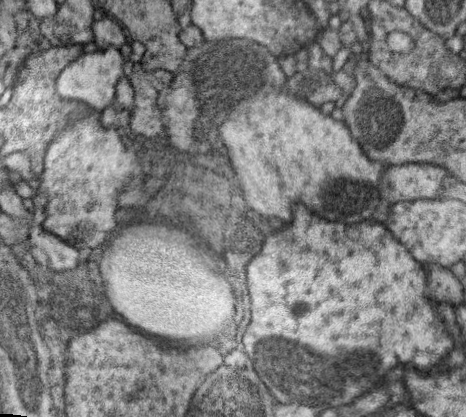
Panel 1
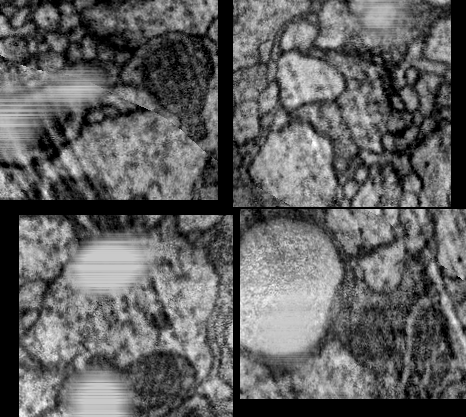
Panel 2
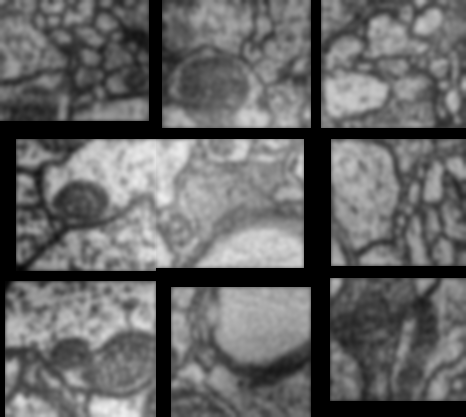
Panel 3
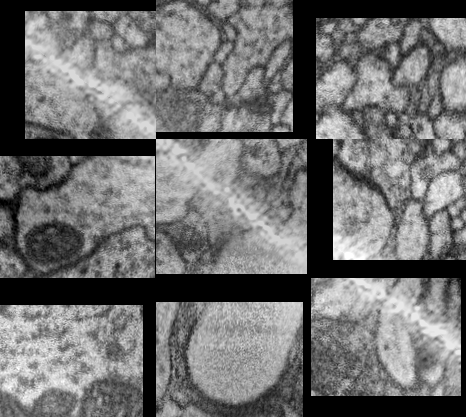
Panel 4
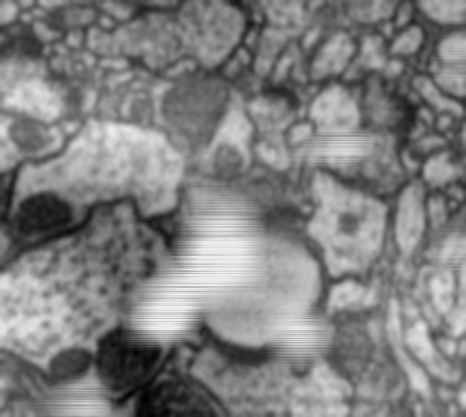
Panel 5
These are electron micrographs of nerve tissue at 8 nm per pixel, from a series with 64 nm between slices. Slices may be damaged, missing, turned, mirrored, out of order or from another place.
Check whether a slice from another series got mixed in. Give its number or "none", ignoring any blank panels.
none

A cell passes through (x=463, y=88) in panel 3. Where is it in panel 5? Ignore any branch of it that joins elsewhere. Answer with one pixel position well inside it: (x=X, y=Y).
(x=454, y=83)

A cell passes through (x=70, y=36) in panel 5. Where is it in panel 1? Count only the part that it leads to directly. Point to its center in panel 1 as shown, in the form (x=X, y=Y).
(x=346, y=32)

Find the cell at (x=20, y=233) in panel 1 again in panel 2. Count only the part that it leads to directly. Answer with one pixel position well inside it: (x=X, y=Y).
(x=391, y=214)

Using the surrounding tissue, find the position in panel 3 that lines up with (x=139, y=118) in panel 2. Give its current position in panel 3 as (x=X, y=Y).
(x=127, y=101)

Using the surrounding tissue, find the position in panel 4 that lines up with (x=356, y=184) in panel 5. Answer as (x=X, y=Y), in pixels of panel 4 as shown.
(x=365, y=188)

